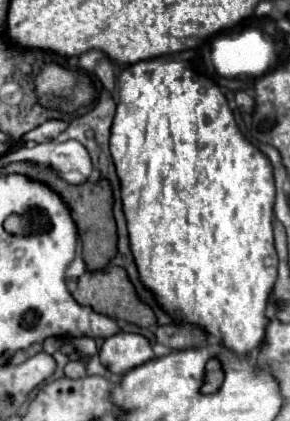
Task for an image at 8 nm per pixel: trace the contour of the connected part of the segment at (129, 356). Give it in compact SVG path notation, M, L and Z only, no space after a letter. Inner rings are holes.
M117 332L109 336L101 350L99 350L99 360L101 364L111 372L111 374L125 374L127 370L147 362L153 358L153 350L147 342L147 338L139 334L127 334L127 332Z

